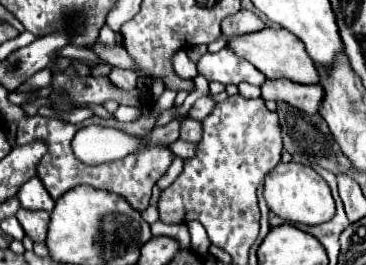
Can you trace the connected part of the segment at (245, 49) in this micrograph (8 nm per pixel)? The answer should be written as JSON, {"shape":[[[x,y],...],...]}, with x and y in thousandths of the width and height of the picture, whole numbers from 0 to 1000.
{"shape":[[[719,106],[697,128],[626,143],[620,174],[631,174],[658,219],[680,226],[702,264],[713,264],[730,294],[784,294],[817,317],[872,317],[872,264],[850,234],[844,204],[833,196],[828,158],[773,106]]]}

